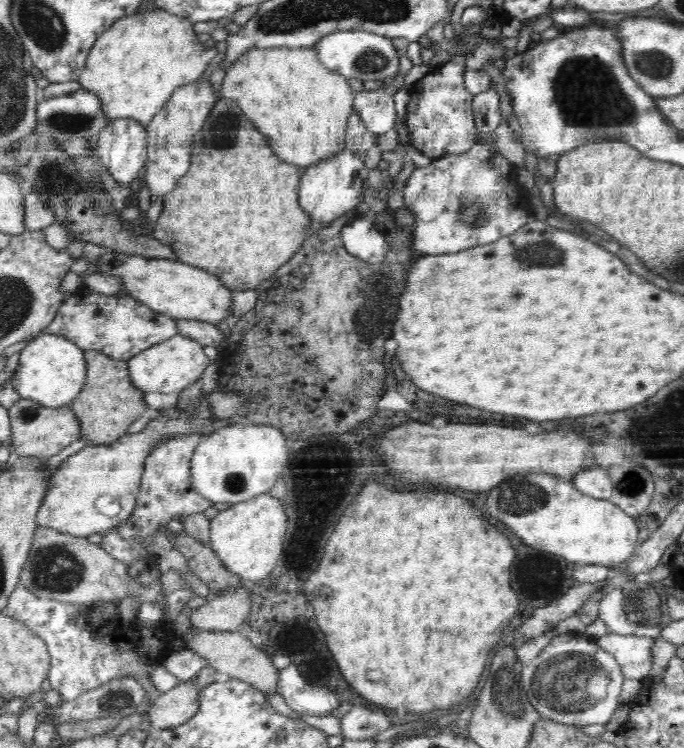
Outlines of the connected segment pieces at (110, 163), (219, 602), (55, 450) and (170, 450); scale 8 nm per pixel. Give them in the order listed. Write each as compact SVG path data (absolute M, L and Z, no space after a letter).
M118 119L104 127L94 144L94 153L100 158L101 164L106 166L106 171L120 187L128 188L139 176L138 173L147 164L147 131L135 120Z
M242 586L241 589L226 590L225 593L218 594L210 601L206 601L203 606L192 611L190 622L201 630L210 631L239 631L240 624L249 618L250 609L252 608L251 590Z
M20 398L8 409L11 435L8 445L20 457L48 458L62 452L63 448L81 438L81 423L69 406L46 407L32 398Z
M201 434L172 436L169 440L162 441L146 457L141 476L140 496L137 496L137 505L130 514L128 522L124 522L118 532L114 532L114 528L112 528L108 532L102 533L100 546L106 550L107 554L110 554L110 557L130 566L134 560L144 558L150 544L147 541L148 537L157 531L164 530L164 524L170 518L192 517L193 514L203 513L208 507L213 506L209 500L202 498L202 495L197 493L191 478L190 461L200 438Z

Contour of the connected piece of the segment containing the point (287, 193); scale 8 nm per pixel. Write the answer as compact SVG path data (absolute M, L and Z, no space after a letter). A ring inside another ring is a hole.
M224 97L220 99L216 106L214 106L210 118L206 120L201 131L197 132L193 137L193 142L195 143L193 145L194 156L192 156L192 160L190 159L190 170L186 172L186 176L178 180L174 190L163 196L163 209L157 219L152 236L160 242L168 244L175 252L176 260L189 264L190 266L197 266L198 268L209 271L210 274L217 275L221 279L221 282L225 286L228 286L230 290L239 290L240 292L252 290L252 288L256 288L264 280L270 278L282 265L285 265L311 234L309 214L306 214L306 211L302 210L301 205L298 204L298 186L301 184L303 169L300 170L300 168L296 168L292 164L280 162L276 158L277 155L274 154L267 136L262 134L262 131L258 132L252 126L252 122L242 114L240 108L238 108L238 104L235 104L231 99Z

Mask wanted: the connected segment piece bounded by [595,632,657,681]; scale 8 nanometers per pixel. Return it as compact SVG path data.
M611 632L595 639L604 651L615 657L624 678L642 681L649 676L653 666L652 648L656 637L637 637Z

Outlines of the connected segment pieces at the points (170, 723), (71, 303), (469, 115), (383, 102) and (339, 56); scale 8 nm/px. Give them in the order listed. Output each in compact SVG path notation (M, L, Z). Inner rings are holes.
M206 666L196 676L196 680L180 682L158 696L148 711L151 728L174 728L190 720L198 710L198 692L204 686L221 679L221 675L214 668Z
M80 288L72 296L65 298L50 325L38 334L8 346L2 352L2 357L7 360L13 353L21 351L30 341L43 334L56 334L69 338L84 351L90 349L113 359L127 361L134 355L148 350L150 346L172 338L177 334L177 325L177 320L150 310L145 303L138 302L129 295L98 296L92 289Z
M457 55L456 57L452 57L451 60L442 64L442 66L436 67L432 72L428 73L424 78L422 78L419 82L417 81L414 85L412 85L409 89L410 103L407 105L406 112L406 120L404 121L405 128L409 132L409 140L410 144L420 152L420 154L424 154L430 159L437 159L440 157L445 157L446 155L451 154L464 154L467 150L470 150L471 146L474 146L474 143L477 140L477 128L475 125L475 118L473 117L473 107L472 102L474 101L474 94L467 90L465 87L465 72L466 72L466 55Z
M384 87L363 90L354 95L353 112L360 116L368 130L374 134L384 134L394 129L397 118L393 97L386 94Z
M340 30L318 40L312 48L318 52L318 61L328 71L336 71L346 79L384 81L399 72L399 57L392 46L392 39L386 35L374 34L373 31Z

